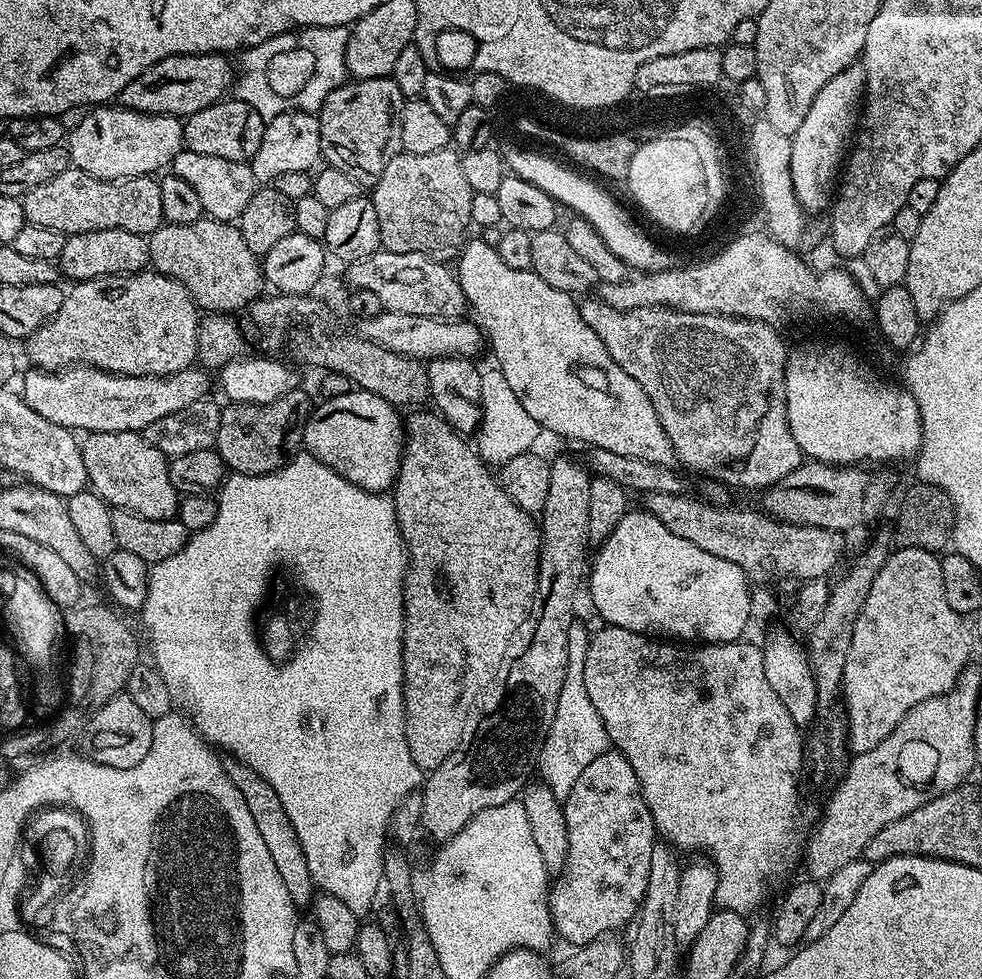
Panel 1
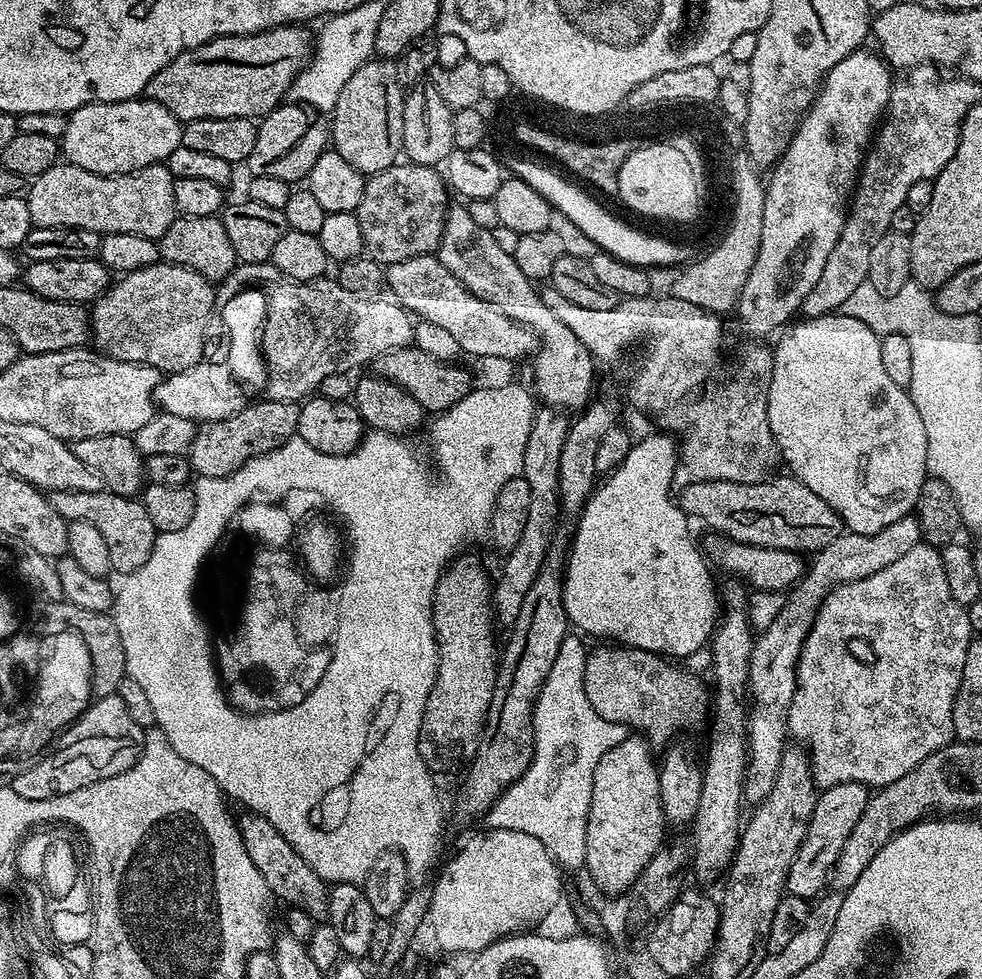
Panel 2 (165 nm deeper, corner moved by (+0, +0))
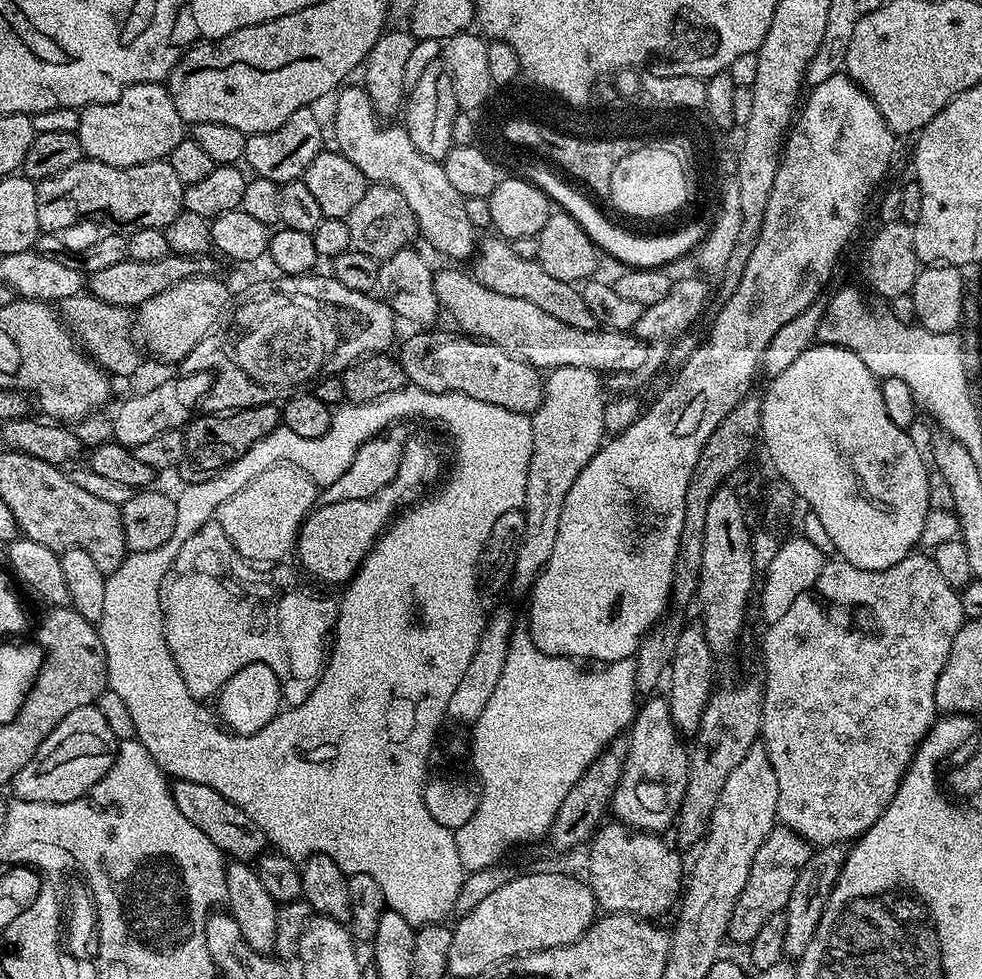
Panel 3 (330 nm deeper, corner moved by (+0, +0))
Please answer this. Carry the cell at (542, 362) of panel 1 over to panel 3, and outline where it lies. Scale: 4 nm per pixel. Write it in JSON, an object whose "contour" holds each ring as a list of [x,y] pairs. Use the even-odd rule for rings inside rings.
{"contour":[[[341,87],[334,96],[334,101],[336,100],[335,147],[346,158],[350,158],[350,162],[354,162],[354,166],[358,166],[358,170],[362,170],[362,174],[369,182],[390,184],[394,190],[398,190],[402,194],[402,198],[406,198],[410,210],[414,210],[419,235],[428,239],[430,247],[437,248],[444,256],[453,256],[456,260],[466,259],[465,261],[467,261],[478,247],[478,229],[470,226],[470,218],[466,218],[464,197],[458,194],[458,190],[454,190],[450,178],[446,178],[443,163],[426,158],[420,153],[414,147],[414,142],[410,142],[410,134],[403,126],[383,128],[380,125],[383,124],[381,117],[376,115],[368,93],[364,91],[363,87],[348,87]]]}

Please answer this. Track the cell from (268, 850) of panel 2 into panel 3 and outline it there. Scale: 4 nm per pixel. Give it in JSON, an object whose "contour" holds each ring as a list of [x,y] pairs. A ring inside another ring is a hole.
{"contour":[[[176,778],[171,781],[171,786],[172,797],[178,810],[182,810],[182,814],[186,818],[190,818],[190,822],[194,822],[194,826],[198,826],[198,830],[202,830],[202,834],[206,834],[206,838],[210,838],[210,842],[214,842],[214,846],[218,846],[220,851],[227,854],[232,860],[252,862],[265,851],[266,837],[258,826],[258,822],[254,822],[254,818],[250,818],[250,814],[246,814],[246,810],[234,806],[234,802],[230,802],[230,798],[222,798],[222,794],[218,794],[218,790],[210,790],[210,786],[202,786],[202,782],[190,782]]]}

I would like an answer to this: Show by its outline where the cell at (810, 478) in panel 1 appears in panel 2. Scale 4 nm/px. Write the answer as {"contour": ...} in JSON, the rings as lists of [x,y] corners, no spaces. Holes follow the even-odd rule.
{"contour":[[[777,474],[757,484],[697,479],[688,483],[692,484],[678,495],[684,515],[693,521],[701,520],[713,533],[743,544],[815,554],[845,531],[834,509],[791,474]]]}

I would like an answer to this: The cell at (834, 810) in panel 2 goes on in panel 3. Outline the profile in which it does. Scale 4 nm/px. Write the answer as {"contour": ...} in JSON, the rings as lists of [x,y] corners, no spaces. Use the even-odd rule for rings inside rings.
{"contour":[[[783,826],[773,828],[771,834],[766,838],[766,842],[762,842],[762,846],[758,846],[758,854],[754,854],[754,866],[750,866],[750,878],[746,878],[746,886],[742,886],[742,894],[734,906],[734,914],[730,918],[727,934],[727,939],[731,943],[733,940],[734,943],[741,944],[741,946],[751,944],[754,934],[758,934],[758,930],[762,930],[762,925],[770,918],[774,918],[774,914],[784,911],[786,902],[790,902],[790,890],[794,890],[794,882],[798,882],[798,874],[802,874],[813,851],[813,845],[803,840],[797,832],[791,832],[789,828]]]}

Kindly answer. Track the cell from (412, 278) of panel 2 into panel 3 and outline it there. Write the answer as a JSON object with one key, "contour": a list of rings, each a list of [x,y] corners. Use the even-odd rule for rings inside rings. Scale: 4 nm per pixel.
{"contour":[[[444,268],[432,277],[438,302],[445,313],[452,315],[457,329],[465,336],[475,336],[489,344],[502,346],[506,354],[526,362],[537,370],[551,370],[562,366],[582,366],[601,374],[634,372],[646,360],[646,348],[635,335],[611,330],[582,330],[558,322],[538,306],[526,302],[526,298],[510,298],[510,294],[498,294],[498,290],[482,286],[467,271]]]}

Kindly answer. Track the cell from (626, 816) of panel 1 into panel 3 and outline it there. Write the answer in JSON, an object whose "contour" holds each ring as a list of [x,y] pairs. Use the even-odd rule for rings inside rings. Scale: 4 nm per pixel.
{"contour":[[[656,694],[639,705],[627,733],[628,753],[618,786],[612,795],[610,812],[619,823],[642,832],[664,834],[676,823],[680,803],[686,794],[688,753],[685,741],[676,731],[670,706],[663,695]]]}

